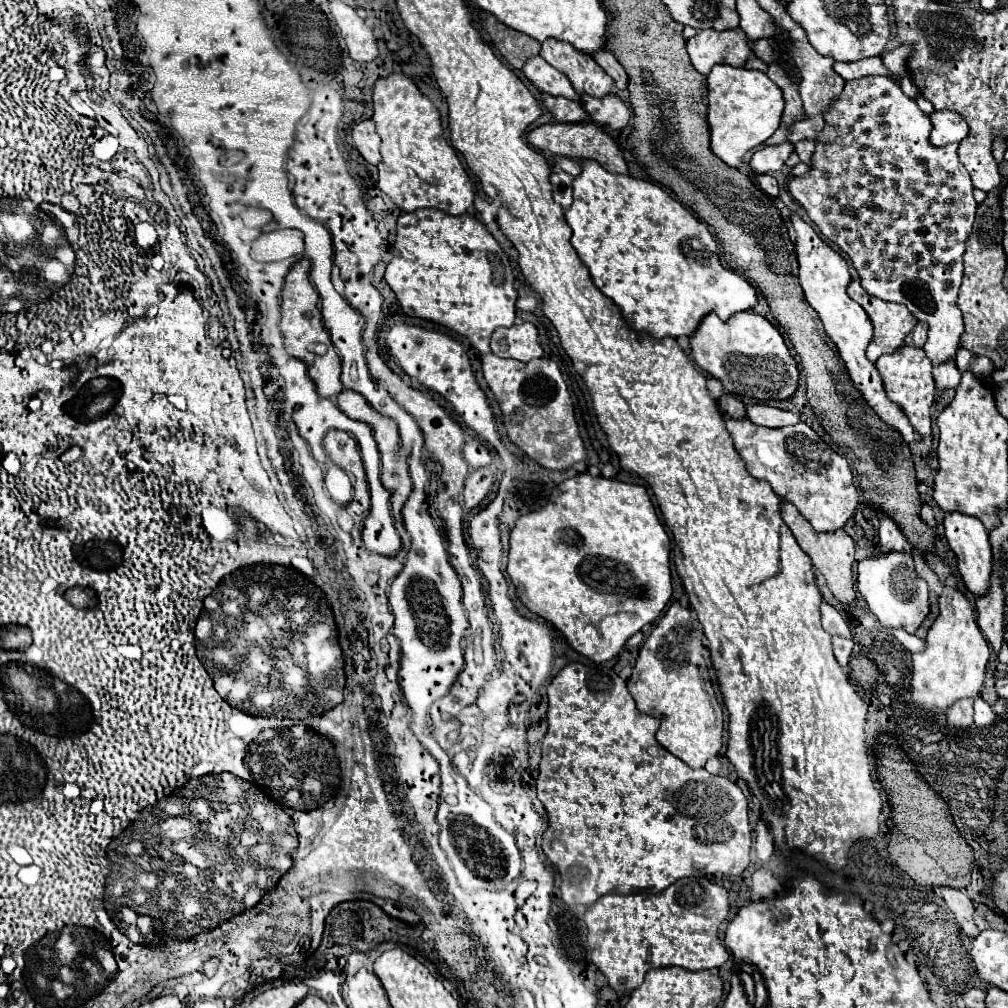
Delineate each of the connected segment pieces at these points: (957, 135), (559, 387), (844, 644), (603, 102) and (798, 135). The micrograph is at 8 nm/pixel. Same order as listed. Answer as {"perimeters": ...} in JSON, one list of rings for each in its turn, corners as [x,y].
{"perimeters":[[[[935,111],[931,115],[931,123],[933,123],[931,145],[937,145],[937,147],[959,143],[969,131],[965,119],[955,111]]],[[[489,353],[481,357],[481,363],[483,377],[501,407],[507,435],[529,459],[555,471],[567,471],[575,463],[587,461],[587,449],[579,435],[573,401],[555,359],[541,357],[523,363]]],[[[833,637],[833,649],[835,649],[835,657],[841,663],[841,667],[847,671],[847,663],[851,657],[851,649],[853,649],[853,641],[847,637]]],[[[609,93],[609,97],[601,97],[601,99],[579,95],[579,101],[583,109],[589,113],[591,121],[597,125],[605,125],[611,129],[623,129],[631,119],[627,105],[615,93]]],[[[797,121],[795,123],[795,127],[791,129],[791,133],[789,133],[789,141],[795,145],[797,141],[803,141],[803,139],[817,139],[819,137],[819,131],[815,131],[815,129],[811,129],[809,127],[809,121]]]]}

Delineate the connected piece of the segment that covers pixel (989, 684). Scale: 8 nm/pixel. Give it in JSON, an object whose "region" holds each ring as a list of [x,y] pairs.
{"region":[[[989,675],[987,679],[985,679],[985,683],[983,683],[983,693],[981,693],[981,697],[993,707],[995,703],[997,703],[997,699],[999,699],[999,695],[997,695],[997,691],[995,691],[995,677],[993,675]]]}

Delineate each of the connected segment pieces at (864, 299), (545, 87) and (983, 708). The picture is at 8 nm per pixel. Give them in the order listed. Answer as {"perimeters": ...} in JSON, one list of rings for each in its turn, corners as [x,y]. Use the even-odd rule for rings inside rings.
{"perimeters":[[[[853,279],[849,283],[847,293],[865,309],[873,323],[875,335],[867,347],[867,359],[871,363],[875,363],[885,353],[895,353],[903,345],[905,337],[913,331],[913,325],[917,325],[917,319],[905,305],[871,297],[865,293],[859,279]]],[[[535,55],[533,59],[529,59],[523,65],[523,73],[543,93],[561,95],[561,97],[567,97],[567,99],[577,99],[577,93],[571,87],[569,79],[561,71],[553,69],[541,55]]],[[[977,697],[977,699],[975,699],[975,725],[977,725],[977,727],[991,725],[995,717],[997,717],[995,711],[993,711],[981,697]]]]}

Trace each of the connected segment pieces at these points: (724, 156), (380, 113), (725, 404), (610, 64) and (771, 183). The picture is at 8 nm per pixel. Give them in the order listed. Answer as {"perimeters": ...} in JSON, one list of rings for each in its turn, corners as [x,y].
{"perimeters":[[[[725,63],[715,65],[707,75],[709,109],[707,119],[711,127],[711,151],[729,167],[741,167],[747,151],[763,145],[779,127],[785,109],[783,91],[757,69],[737,69]]],[[[393,73],[379,79],[373,89],[373,121],[381,135],[381,163],[377,187],[387,193],[401,211],[437,207],[449,215],[463,215],[471,209],[473,183],[457,155],[445,141],[439,109],[405,75]]],[[[723,393],[717,403],[719,403],[719,409],[725,415],[729,415],[733,419],[743,419],[745,417],[745,405],[739,399],[735,399],[731,393]]],[[[607,47],[601,49],[601,53],[593,53],[593,59],[615,79],[615,85],[619,89],[627,89],[627,73],[625,73],[621,63],[613,57],[613,53]]],[[[761,175],[761,177],[759,177],[759,187],[761,187],[767,195],[771,195],[771,197],[779,197],[779,187],[777,187],[775,177],[771,177],[771,175]]]]}

